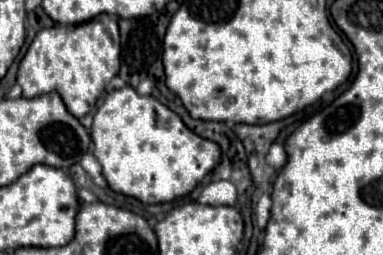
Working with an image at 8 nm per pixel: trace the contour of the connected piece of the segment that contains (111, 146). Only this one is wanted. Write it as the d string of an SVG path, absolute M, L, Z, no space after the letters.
M130 86L106 96L94 114L92 142L108 186L144 204L164 204L190 194L222 158L216 142L200 138L170 108L152 96L140 96Z

